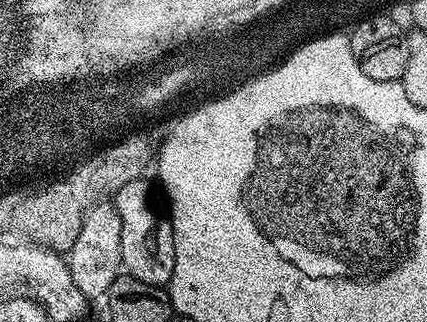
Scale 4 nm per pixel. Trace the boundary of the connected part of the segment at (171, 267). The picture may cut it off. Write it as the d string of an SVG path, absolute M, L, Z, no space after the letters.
M145 180L128 182L116 187L115 205L121 221L121 265L124 273L130 274L135 280L143 280L143 284L151 284L162 288L168 287L171 272L175 272L175 240L173 239L173 223L164 213L153 207L149 199L149 186Z

